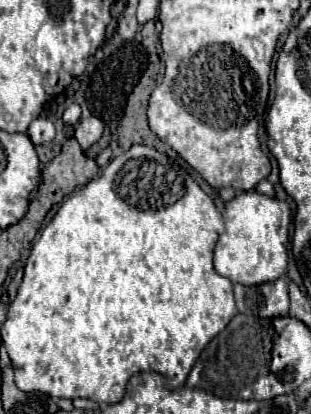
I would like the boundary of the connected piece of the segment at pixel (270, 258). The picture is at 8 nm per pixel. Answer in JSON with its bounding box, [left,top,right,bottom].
[215,191,291,285]

